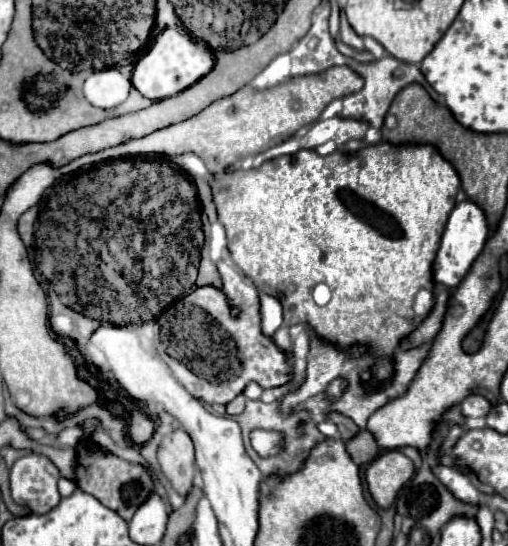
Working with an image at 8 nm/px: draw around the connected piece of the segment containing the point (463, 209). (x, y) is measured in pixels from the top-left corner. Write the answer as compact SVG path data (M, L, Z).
M464 199L456 203L454 211L450 213L450 219L446 223L444 235L442 235L442 249L438 249L436 261L434 261L434 281L442 283L446 287L458 287L462 277L472 267L474 259L482 253L484 243L488 239L488 219L482 207L478 207L472 199Z

